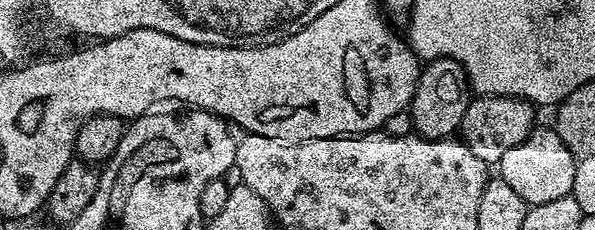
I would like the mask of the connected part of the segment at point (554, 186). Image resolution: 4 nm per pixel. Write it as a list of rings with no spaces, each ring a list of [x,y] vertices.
[[[537,128],[518,147],[510,147],[506,155],[498,162],[499,180],[510,183],[515,194],[520,195],[529,207],[551,203],[553,199],[562,199],[571,194],[574,187],[574,171],[578,158],[562,143],[555,128]]]

